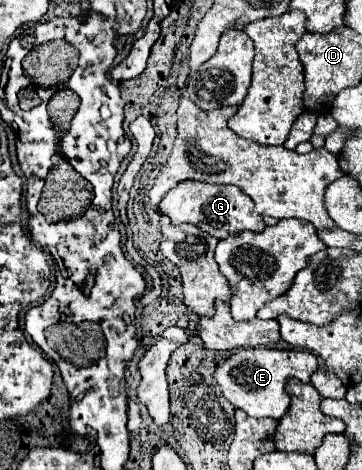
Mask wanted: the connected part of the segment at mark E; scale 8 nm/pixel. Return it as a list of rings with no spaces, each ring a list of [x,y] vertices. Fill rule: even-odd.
[[[240,349],[232,357],[228,357],[216,369],[216,381],[222,387],[224,397],[236,407],[246,411],[250,417],[262,419],[282,419],[290,407],[290,395],[286,391],[288,379],[300,379],[302,383],[310,383],[312,373],[318,369],[318,359],[310,351],[282,351],[282,349]]]

